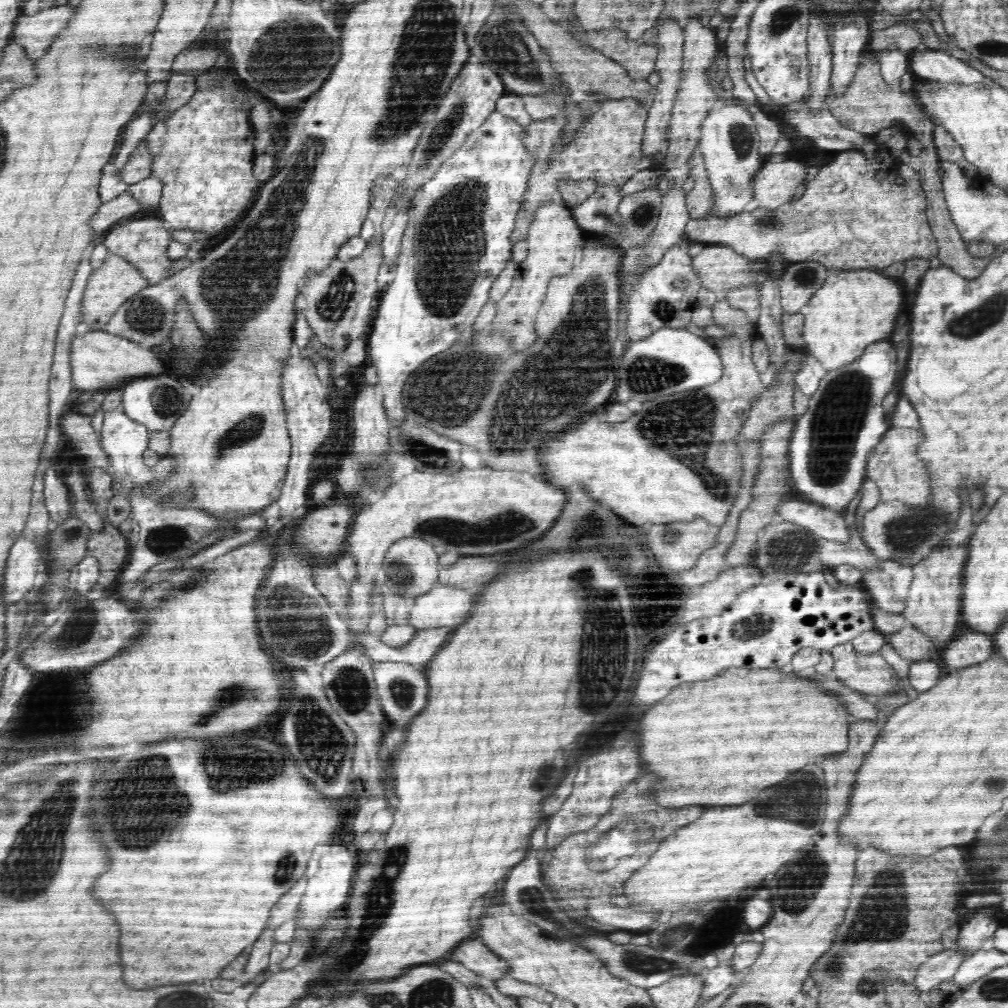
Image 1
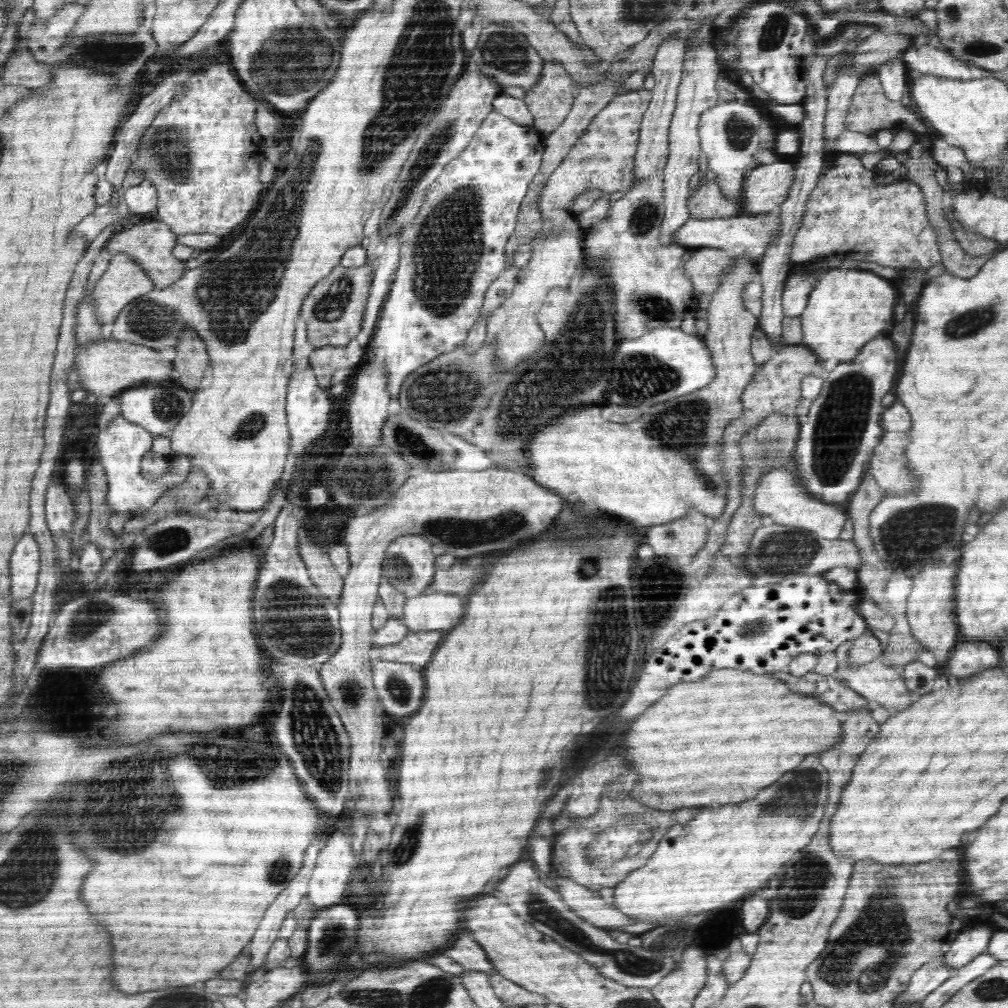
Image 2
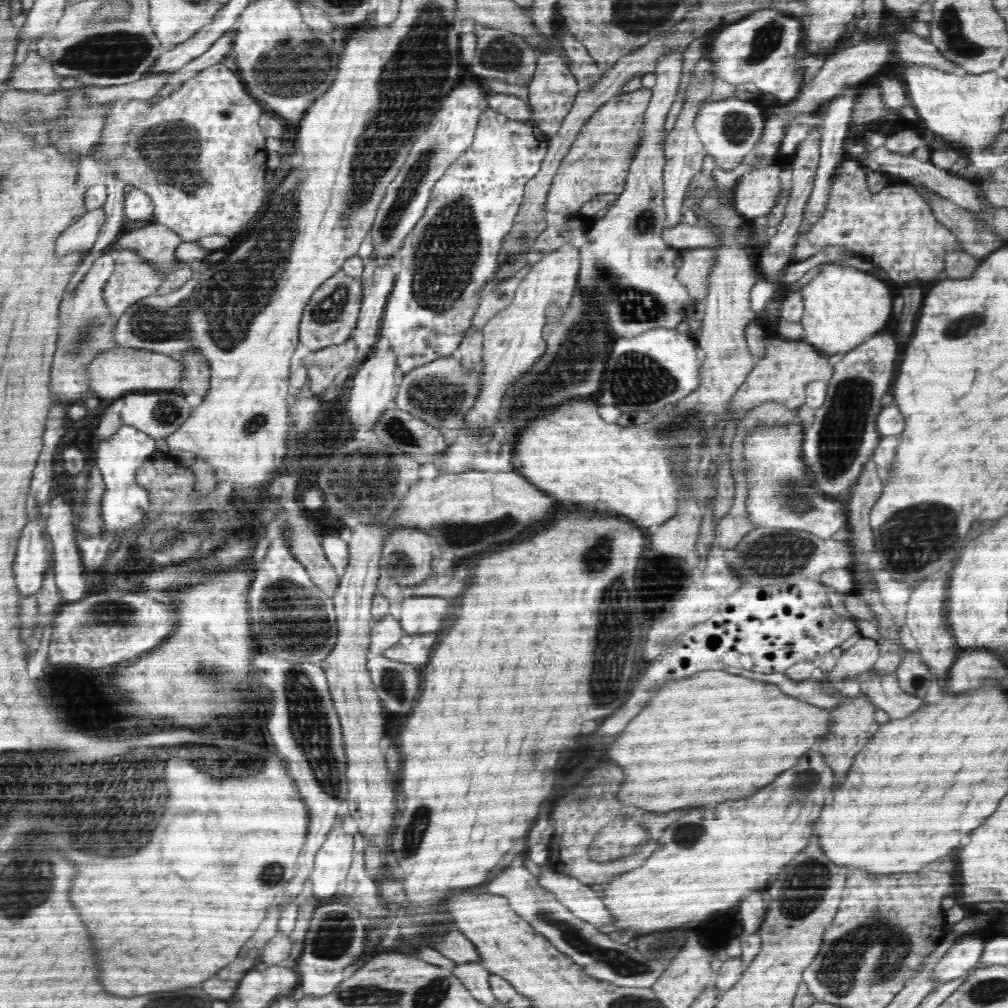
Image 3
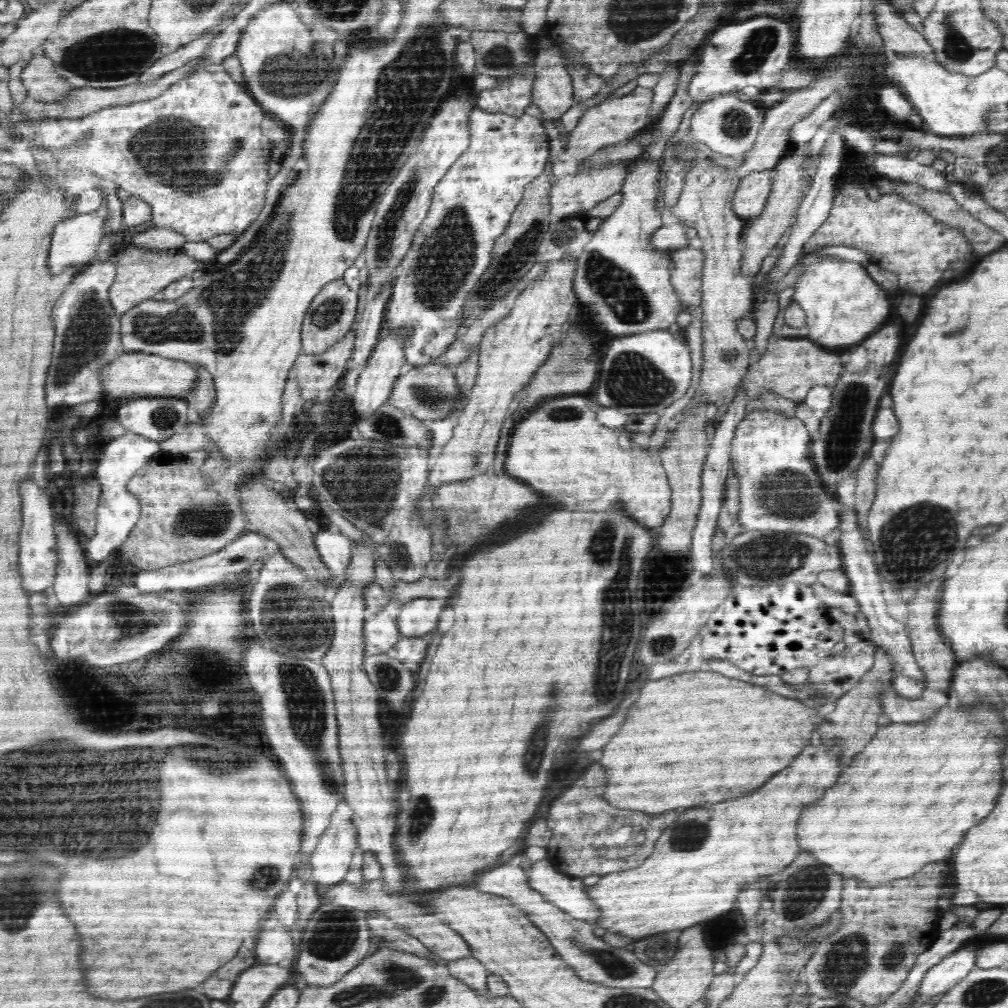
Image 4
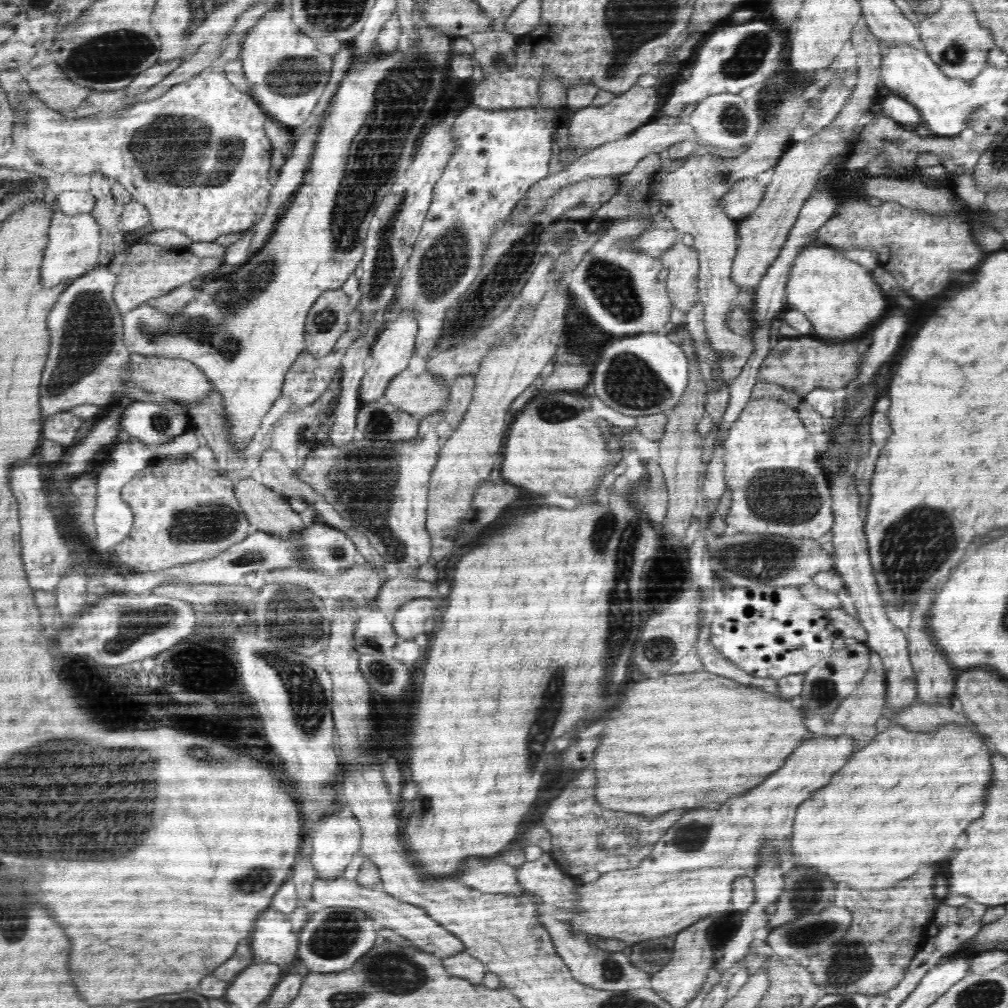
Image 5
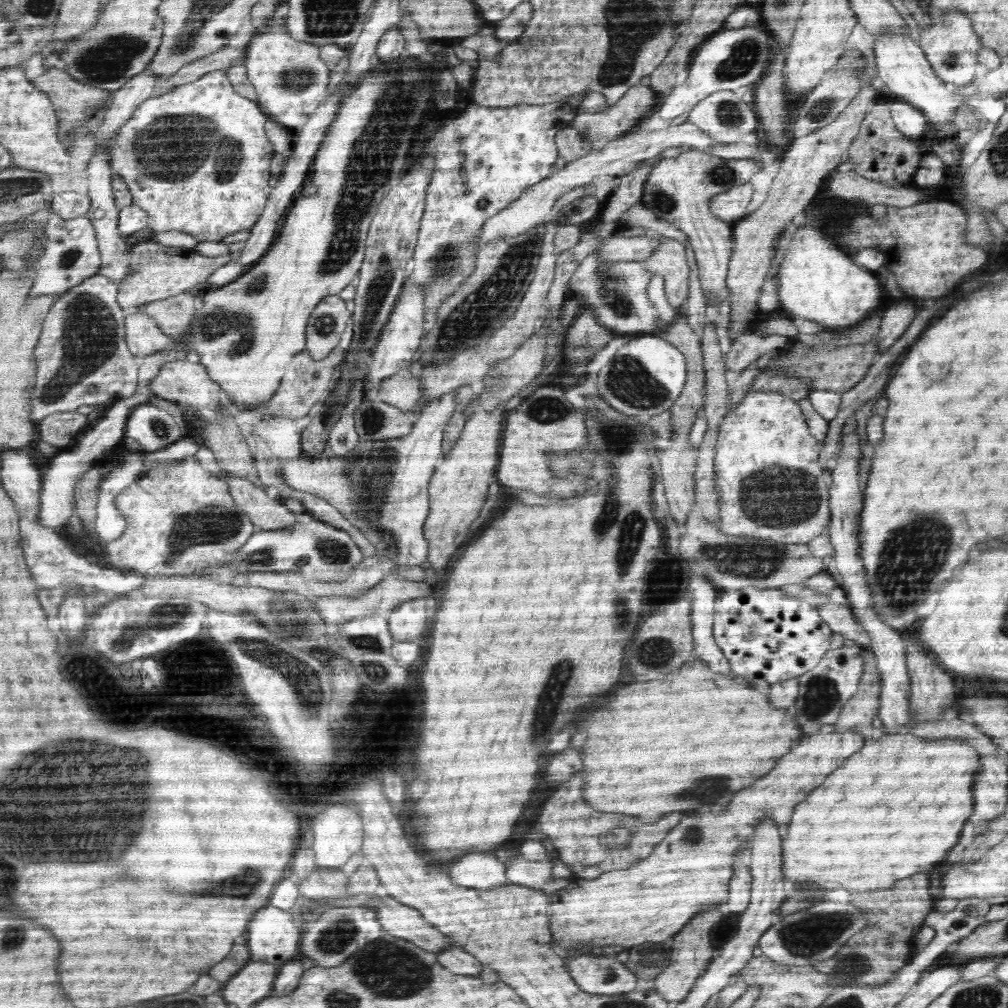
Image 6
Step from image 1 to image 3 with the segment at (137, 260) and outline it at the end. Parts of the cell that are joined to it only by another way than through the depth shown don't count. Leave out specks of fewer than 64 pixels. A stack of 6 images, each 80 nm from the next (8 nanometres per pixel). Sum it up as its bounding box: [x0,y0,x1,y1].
[114,222,192,296]

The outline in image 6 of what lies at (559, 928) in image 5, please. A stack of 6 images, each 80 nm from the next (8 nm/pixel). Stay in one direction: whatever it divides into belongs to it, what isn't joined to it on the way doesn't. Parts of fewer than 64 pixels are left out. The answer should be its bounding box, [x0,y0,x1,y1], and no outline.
[570,954,637,994]

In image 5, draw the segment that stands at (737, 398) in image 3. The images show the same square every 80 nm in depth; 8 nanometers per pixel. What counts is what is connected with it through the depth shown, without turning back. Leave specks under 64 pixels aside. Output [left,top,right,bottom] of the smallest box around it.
[756,336,864,397]

